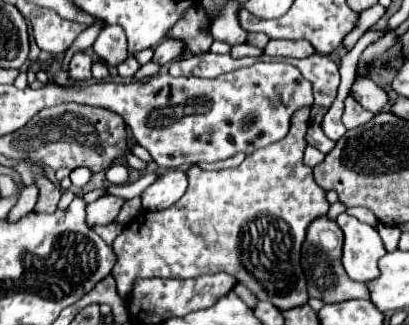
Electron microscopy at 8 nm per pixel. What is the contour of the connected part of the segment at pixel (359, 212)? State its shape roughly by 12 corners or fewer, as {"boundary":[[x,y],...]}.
{"boundary":[[364,207],[348,209],[346,213],[354,215],[360,221],[378,225],[378,219],[370,209]]}

